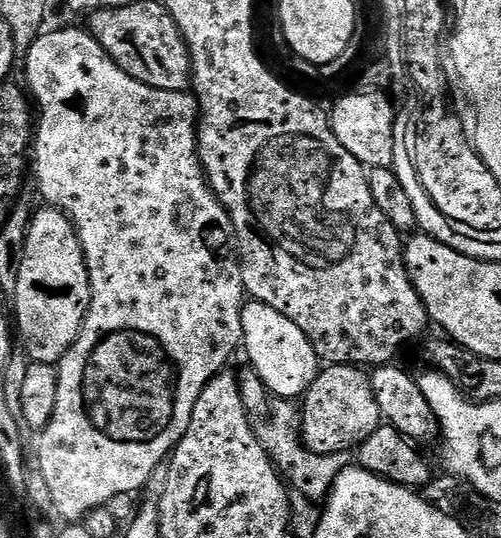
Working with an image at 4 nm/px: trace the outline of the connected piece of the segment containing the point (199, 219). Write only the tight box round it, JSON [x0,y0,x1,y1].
[23,27,247,521]

